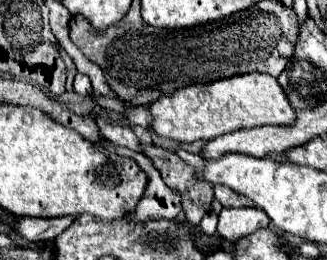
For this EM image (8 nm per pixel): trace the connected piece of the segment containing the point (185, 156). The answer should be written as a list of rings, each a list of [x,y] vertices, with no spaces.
[[[179,148],[176,150],[176,154],[196,171],[202,171],[204,169],[204,161],[200,155],[192,154]]]

